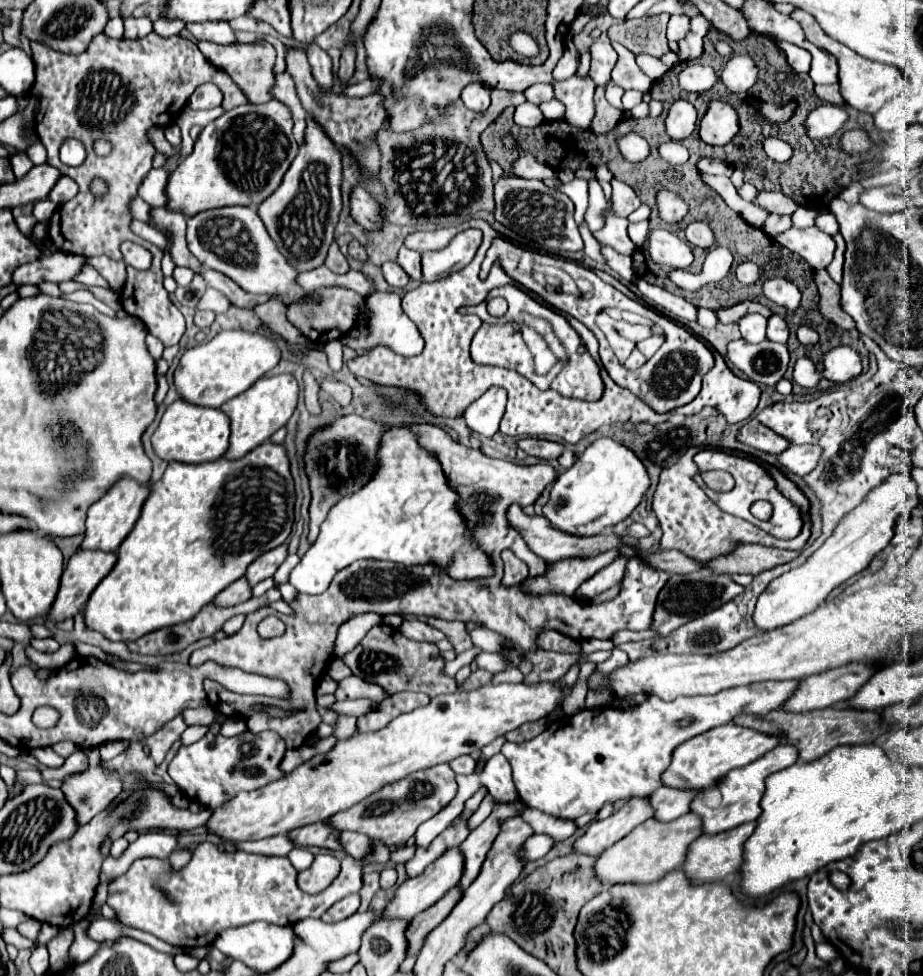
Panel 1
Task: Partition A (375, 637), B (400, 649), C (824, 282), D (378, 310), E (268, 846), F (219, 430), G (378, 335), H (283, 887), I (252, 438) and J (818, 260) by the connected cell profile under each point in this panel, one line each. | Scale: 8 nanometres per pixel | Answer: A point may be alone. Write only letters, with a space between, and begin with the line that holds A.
A B
C
D G
E
F
H
I
J

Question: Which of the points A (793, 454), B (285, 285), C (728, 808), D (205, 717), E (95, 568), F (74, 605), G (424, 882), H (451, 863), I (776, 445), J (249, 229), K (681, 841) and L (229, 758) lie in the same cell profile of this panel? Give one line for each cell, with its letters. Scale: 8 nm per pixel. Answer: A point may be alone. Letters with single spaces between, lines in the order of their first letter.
A
B J
C
D
E F
G H
I
K
L

